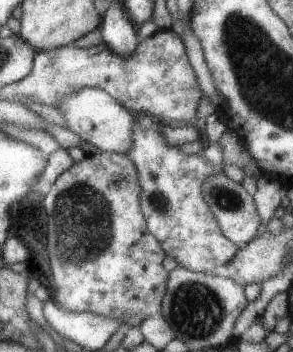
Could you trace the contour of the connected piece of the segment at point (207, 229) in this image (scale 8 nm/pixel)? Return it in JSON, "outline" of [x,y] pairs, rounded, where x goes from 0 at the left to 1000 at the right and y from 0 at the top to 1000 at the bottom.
{"outline":[[[471,349],[454,364],[451,409],[427,440],[454,460],[468,489],[478,526],[474,582],[498,642],[509,662],[543,688],[563,730],[594,736],[604,756],[696,778],[730,778],[734,759],[775,756],[812,702],[751,659],[727,608],[703,585],[683,534],[696,509],[741,483],[734,472],[672,438],[631,440],[604,420],[563,415],[526,361],[481,366]]]}

